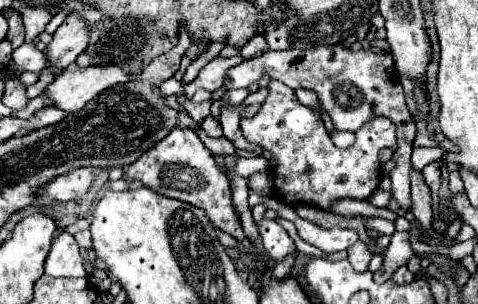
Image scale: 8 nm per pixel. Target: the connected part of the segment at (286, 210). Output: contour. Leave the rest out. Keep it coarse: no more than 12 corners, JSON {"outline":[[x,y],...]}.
{"outline":[[278,206],[282,218],[292,220],[302,240],[324,254],[348,250],[358,240],[354,230],[324,230],[302,220],[294,208]]}

